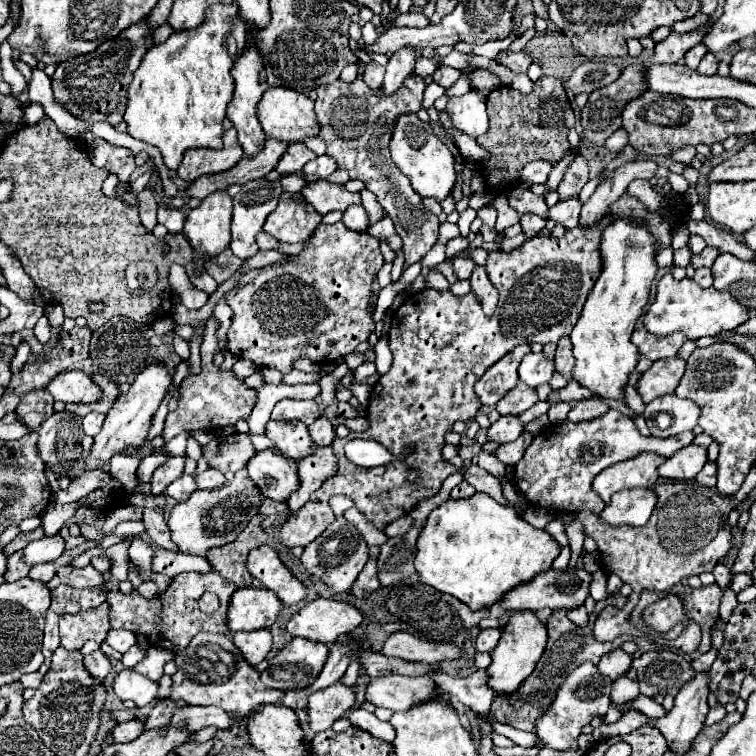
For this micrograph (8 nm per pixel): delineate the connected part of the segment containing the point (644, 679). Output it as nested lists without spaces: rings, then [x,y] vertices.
[[[671,650],[645,652],[633,660],[633,666],[639,676],[641,694],[645,696],[675,696],[677,690],[691,678],[691,674],[695,674],[683,654]]]

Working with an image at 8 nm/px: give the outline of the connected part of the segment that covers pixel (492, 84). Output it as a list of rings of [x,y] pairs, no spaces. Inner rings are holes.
[[[475,70],[475,78],[471,80],[471,86],[487,96],[489,92],[493,92],[495,88],[499,88],[503,84],[501,84],[501,78],[497,74],[493,74],[489,70]]]

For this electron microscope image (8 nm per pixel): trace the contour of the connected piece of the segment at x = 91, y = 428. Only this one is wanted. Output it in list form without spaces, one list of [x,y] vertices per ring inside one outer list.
[[[89,412],[85,418],[83,418],[83,430],[87,436],[97,436],[99,430],[101,430],[101,424],[105,420],[105,414],[97,414],[97,412]]]

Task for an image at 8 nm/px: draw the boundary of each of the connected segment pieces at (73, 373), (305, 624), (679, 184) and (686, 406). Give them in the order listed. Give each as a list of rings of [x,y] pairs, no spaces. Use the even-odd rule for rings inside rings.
[[[67,370],[57,374],[45,388],[55,400],[61,402],[95,402],[101,400],[99,386],[81,370]]]
[[[315,598],[307,602],[289,622],[287,632],[311,642],[335,642],[339,634],[349,634],[363,620],[363,614],[345,602]]]
[[[670,173],[668,182],[671,184],[672,190],[679,194],[683,194],[688,188],[688,181],[682,175]]]
[[[665,394],[665,396],[659,396],[657,400],[649,402],[645,406],[643,414],[645,414],[651,434],[667,438],[667,436],[675,436],[679,432],[693,430],[697,424],[697,418],[699,418],[699,406],[693,400],[683,400],[683,398],[677,398],[675,394]],[[657,412],[667,412],[673,418],[673,424],[667,430],[659,430],[655,426],[653,420],[655,420]]]

